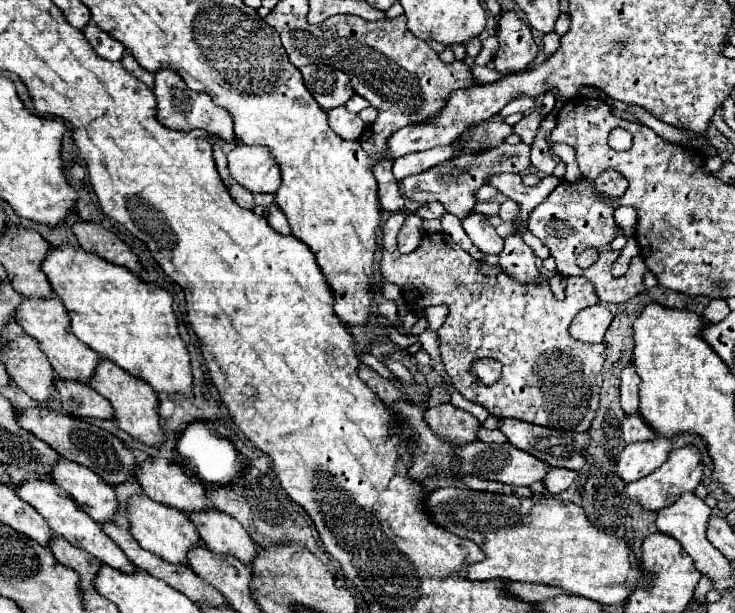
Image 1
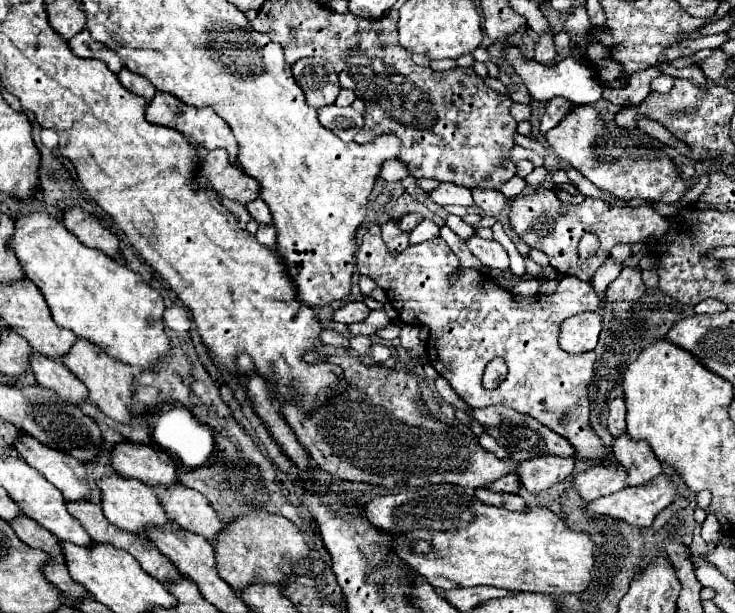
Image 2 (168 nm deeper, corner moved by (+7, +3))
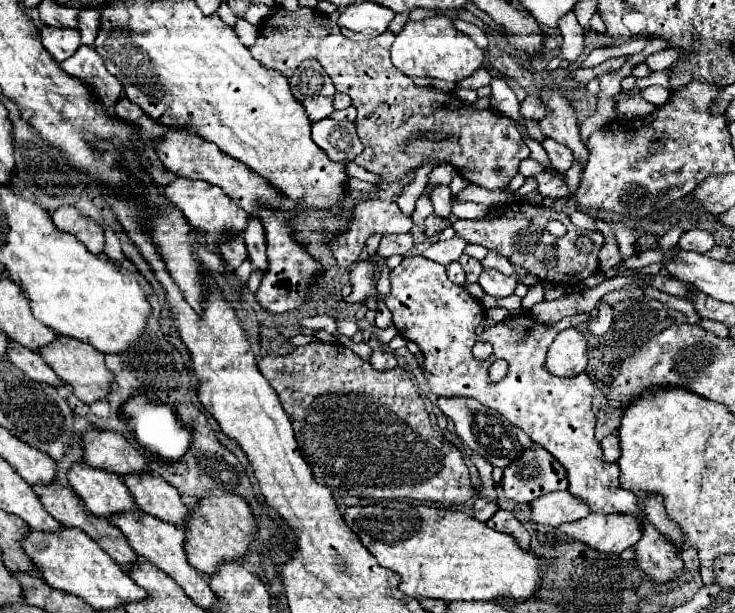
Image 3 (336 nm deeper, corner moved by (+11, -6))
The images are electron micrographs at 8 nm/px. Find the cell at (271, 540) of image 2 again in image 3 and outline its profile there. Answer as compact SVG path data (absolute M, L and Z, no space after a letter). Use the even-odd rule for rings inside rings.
M218 491L204 495L198 509L192 511L186 527L186 555L190 565L204 575L212 575L220 563L248 557L254 535L258 533L258 525L260 519L252 513L250 505L242 497Z

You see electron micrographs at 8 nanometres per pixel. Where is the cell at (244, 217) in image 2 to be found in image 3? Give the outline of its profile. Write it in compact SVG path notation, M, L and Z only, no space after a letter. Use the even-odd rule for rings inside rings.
M238 235L228 237L226 241L220 241L218 243L218 249L220 249L220 255L224 257L224 261L228 263L228 267L232 271L236 271L240 267L240 263L248 257L246 245L244 245L244 241Z

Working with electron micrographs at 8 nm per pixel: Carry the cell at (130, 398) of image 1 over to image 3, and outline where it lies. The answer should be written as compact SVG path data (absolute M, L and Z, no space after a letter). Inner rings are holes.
M58 337L52 345L44 347L44 351L40 351L42 359L54 369L54 373L64 381L68 383L72 389L74 389L74 395L92 405L96 401L102 401L108 397L110 393L110 383L112 383L112 373L106 369L104 365L104 353L96 351L94 347L90 347L88 343L82 343L78 339L72 339L72 337Z

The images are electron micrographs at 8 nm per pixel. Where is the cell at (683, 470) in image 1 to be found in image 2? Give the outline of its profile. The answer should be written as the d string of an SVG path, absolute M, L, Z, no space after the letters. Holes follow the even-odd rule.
M660 474L656 480L644 486L626 486L624 490L590 502L586 510L598 516L610 516L614 520L624 520L636 528L648 528L654 518L674 502L674 484Z

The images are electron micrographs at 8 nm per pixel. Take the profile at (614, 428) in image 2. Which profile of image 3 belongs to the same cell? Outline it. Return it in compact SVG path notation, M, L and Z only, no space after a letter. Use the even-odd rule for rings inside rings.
M616 433L606 435L602 441L602 451L604 451L604 461L616 461L620 457L620 439Z

